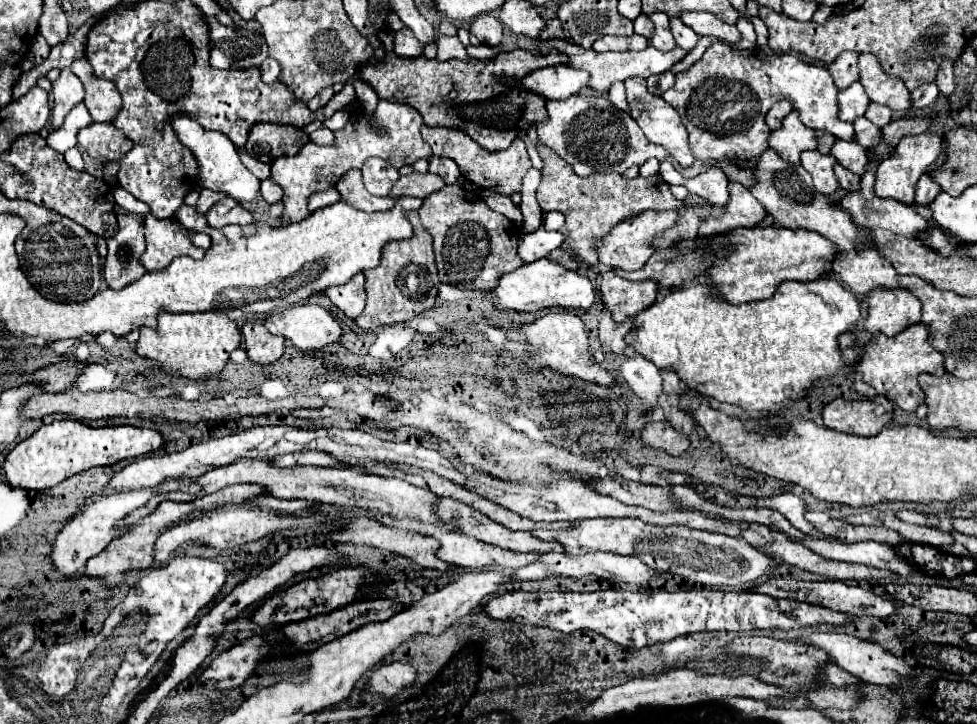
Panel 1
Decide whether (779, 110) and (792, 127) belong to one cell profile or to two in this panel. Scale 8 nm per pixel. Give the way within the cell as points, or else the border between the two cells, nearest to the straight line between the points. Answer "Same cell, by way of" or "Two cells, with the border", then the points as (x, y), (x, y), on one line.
Two cells, with the border (772, 132), (774, 130), (781, 128), (781, 125), (783, 124), (785, 117), (789, 115), (789, 113), (791, 113), (791, 111), (793, 110)

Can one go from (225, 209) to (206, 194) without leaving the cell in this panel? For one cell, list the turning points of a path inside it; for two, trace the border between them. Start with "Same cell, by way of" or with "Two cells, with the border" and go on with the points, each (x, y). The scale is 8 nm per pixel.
Two cells, with the border (205, 214), (207, 214), (207, 211), (209, 211), (209, 209), (211, 209), (213, 205), (216, 205), (221, 199), (224, 199), (226, 196)

